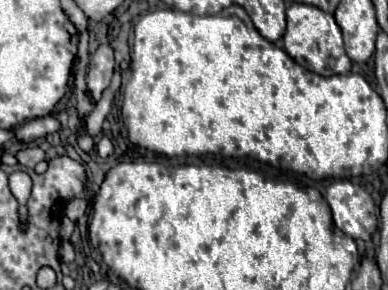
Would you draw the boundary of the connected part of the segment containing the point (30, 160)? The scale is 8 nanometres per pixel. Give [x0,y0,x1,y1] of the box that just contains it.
[16,146,44,168]

